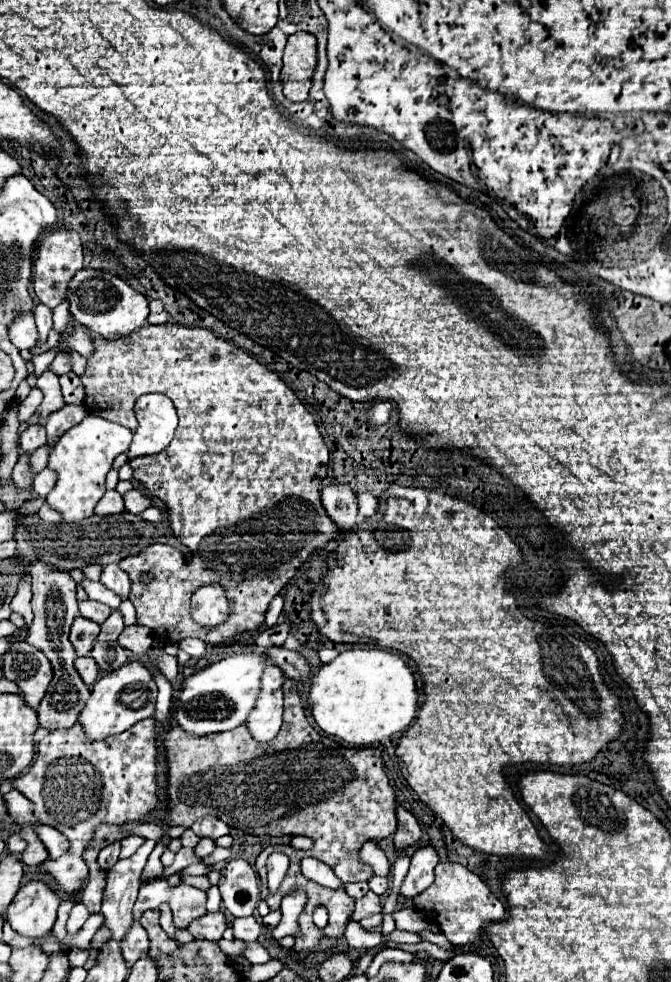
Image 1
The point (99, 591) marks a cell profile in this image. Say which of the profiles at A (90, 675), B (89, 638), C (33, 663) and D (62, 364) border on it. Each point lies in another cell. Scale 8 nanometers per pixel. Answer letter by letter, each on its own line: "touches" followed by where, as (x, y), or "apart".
A: apart
B: apart
C: apart
D: apart

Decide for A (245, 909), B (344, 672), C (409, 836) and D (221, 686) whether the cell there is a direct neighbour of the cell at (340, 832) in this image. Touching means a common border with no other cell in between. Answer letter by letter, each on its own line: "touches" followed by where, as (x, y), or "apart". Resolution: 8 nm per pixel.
A: touches (259, 881)
B: touches (364, 747)
C: touches (396, 819)
D: touches (207, 734)

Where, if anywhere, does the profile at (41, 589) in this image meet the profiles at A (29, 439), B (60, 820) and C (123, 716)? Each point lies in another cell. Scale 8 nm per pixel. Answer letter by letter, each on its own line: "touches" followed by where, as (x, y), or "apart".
A: apart
B: touches (63, 728)
C: touches (84, 705)

